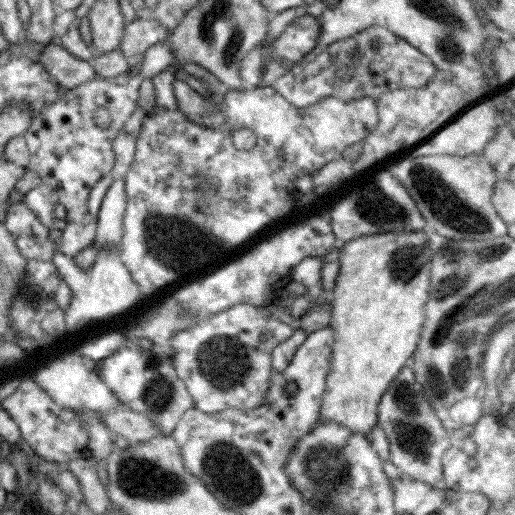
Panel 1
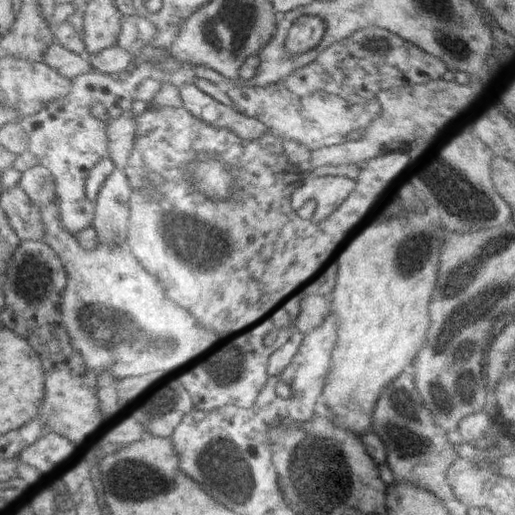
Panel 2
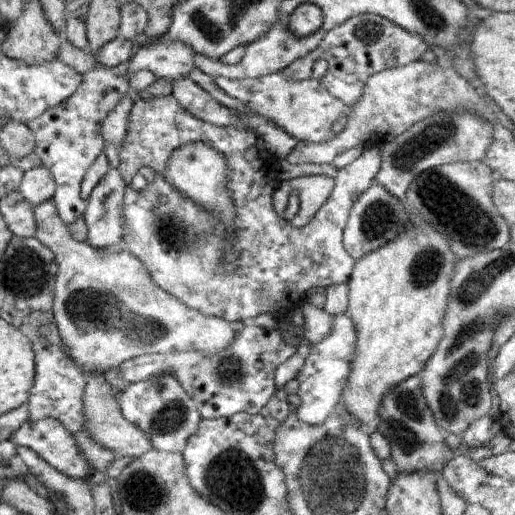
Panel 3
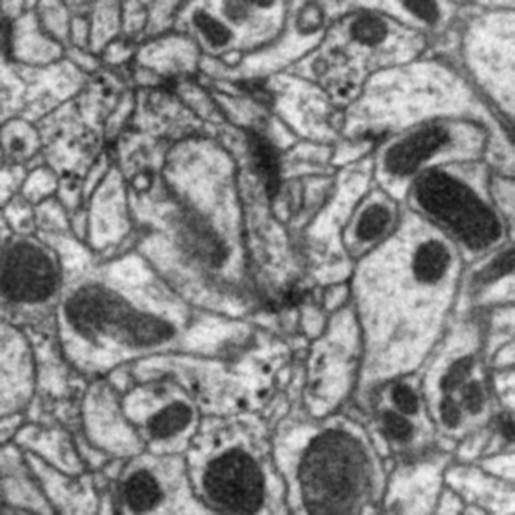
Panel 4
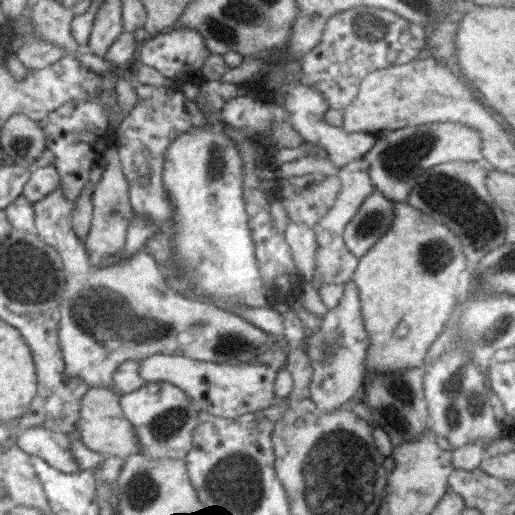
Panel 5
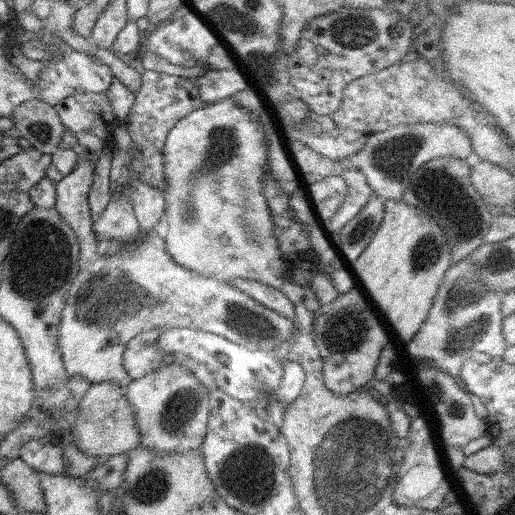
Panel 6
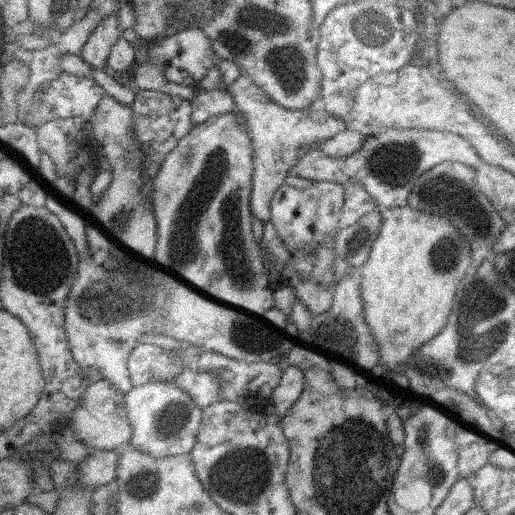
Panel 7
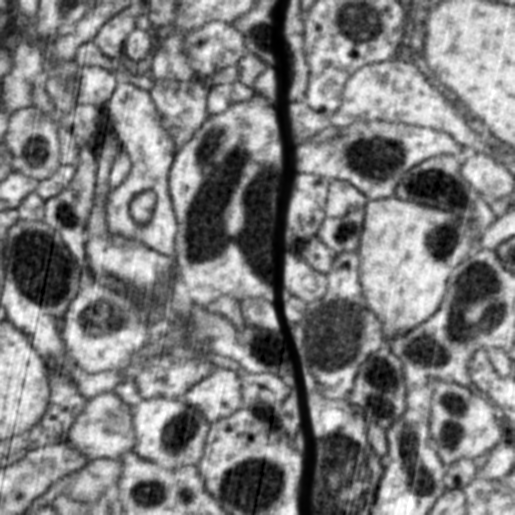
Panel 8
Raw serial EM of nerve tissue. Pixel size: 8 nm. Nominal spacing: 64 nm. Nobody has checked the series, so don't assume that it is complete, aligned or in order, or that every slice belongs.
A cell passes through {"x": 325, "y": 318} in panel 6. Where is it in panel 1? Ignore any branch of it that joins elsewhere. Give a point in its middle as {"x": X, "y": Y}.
{"x": 240, "y": 457}

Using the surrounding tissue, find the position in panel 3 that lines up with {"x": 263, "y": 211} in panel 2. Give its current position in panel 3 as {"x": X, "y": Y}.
{"x": 246, "y": 208}

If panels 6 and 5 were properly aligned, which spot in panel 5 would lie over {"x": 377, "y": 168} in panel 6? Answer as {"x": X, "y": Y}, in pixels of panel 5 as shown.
{"x": 380, "y": 168}

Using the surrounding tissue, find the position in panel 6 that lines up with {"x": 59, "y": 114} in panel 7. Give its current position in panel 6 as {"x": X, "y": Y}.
{"x": 75, "y": 89}

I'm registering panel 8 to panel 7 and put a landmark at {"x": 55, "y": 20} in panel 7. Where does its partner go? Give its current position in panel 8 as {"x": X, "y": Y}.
{"x": 66, "y": 10}

